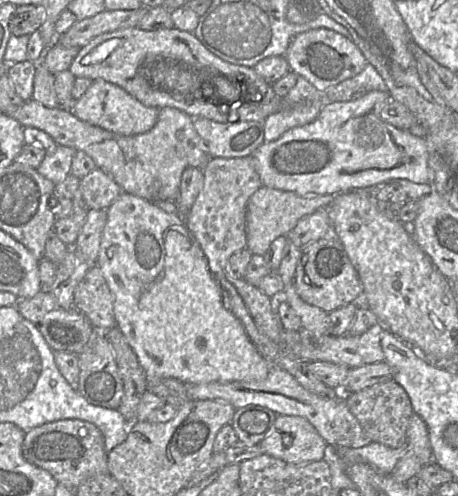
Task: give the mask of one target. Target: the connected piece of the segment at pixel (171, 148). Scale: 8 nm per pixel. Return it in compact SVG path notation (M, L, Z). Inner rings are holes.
M32 99L25 101L20 106L9 107L3 113L17 120L23 127L44 131L58 145L85 152L94 160L97 167L106 172L122 188L123 192L149 201L170 200L177 202L183 171L188 167L203 169L211 159L204 141L195 130L194 119L176 108L166 107L160 109L157 123L151 130L132 136L119 135L91 125L78 119L72 110L48 108Z

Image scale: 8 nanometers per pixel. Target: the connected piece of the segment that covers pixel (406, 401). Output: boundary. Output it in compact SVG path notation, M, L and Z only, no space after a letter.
M394 379L372 385L357 392L346 393L349 410L372 442L391 448L405 447L407 429L413 409L408 394Z

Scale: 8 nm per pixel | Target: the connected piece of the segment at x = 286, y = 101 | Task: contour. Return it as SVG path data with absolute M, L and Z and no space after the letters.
M298 76L295 86L283 97L283 109L264 120L264 141L273 142L288 130L313 122L326 105L324 92L319 92L306 79Z

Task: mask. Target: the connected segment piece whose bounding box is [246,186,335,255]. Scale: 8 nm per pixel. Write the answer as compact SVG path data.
M262 186L248 201L246 213L246 248L255 255L264 255L270 244L279 236L287 235L305 216L319 209L327 209L334 200L335 195L309 195L301 196L288 192Z

